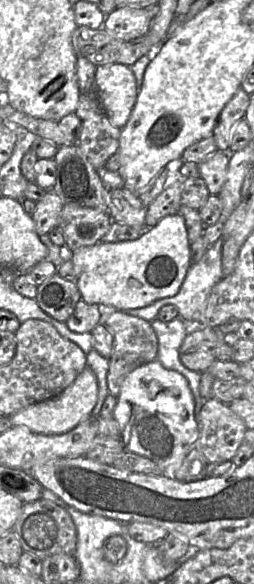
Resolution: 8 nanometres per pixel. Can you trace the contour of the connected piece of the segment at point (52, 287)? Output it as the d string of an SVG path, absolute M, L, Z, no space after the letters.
M54 274L37 286L35 301L40 308L58 321L66 320L74 312L81 294L76 283Z

